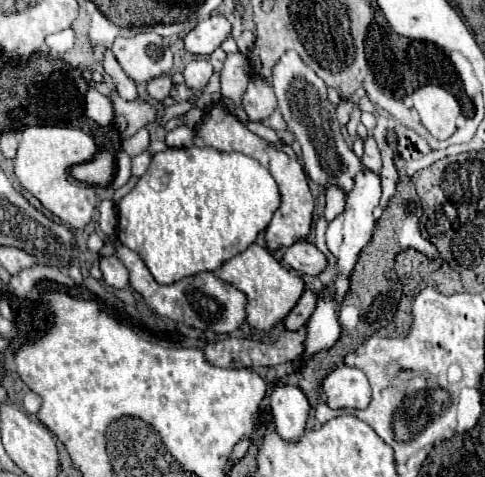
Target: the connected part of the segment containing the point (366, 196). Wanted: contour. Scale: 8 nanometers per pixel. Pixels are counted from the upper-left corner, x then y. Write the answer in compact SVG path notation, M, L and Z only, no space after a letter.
M364 171L362 175L356 177L356 185L346 199L344 211L332 223L328 223L326 245L328 245L328 251L336 257L336 271L338 271L336 279L344 279L344 277L350 275L360 251L368 245L368 241L372 237L372 231L374 231L374 225L376 225L376 219L374 219L372 211L380 201L380 193L382 193L380 177L376 173Z

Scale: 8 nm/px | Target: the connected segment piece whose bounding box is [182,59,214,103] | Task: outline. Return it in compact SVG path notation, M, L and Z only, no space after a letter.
M194 59L186 65L182 75L184 75L186 87L192 89L192 97L190 97L192 103L202 95L202 91L208 85L208 79L212 77L212 73L214 71L212 71L212 65L210 65L208 59Z

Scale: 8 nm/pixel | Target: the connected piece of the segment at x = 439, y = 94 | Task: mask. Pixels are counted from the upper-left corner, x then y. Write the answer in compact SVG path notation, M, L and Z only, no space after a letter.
M426 85L402 100L406 107L418 111L420 123L430 131L432 137L448 139L456 131L460 105L446 89L438 85Z

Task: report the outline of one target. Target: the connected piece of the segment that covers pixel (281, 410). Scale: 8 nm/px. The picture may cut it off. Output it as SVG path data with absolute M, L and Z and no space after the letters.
M276 385L270 393L270 409L274 415L276 431L284 439L296 441L304 433L310 405L300 389L292 385Z

